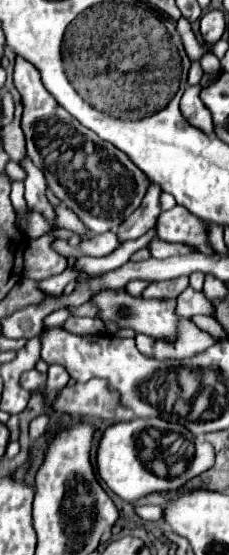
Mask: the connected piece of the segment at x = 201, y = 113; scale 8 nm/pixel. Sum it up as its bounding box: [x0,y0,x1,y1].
[181,86,213,134]

